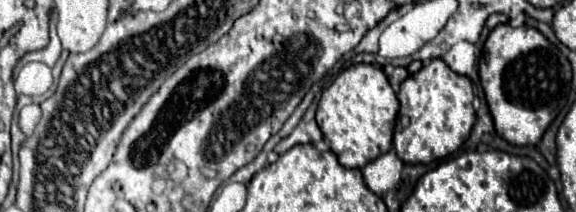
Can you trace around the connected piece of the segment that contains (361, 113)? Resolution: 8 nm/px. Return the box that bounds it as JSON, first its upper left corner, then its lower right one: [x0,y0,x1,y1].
[316,63,398,169]

